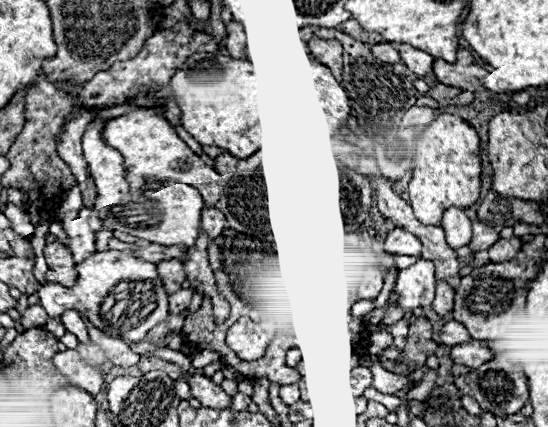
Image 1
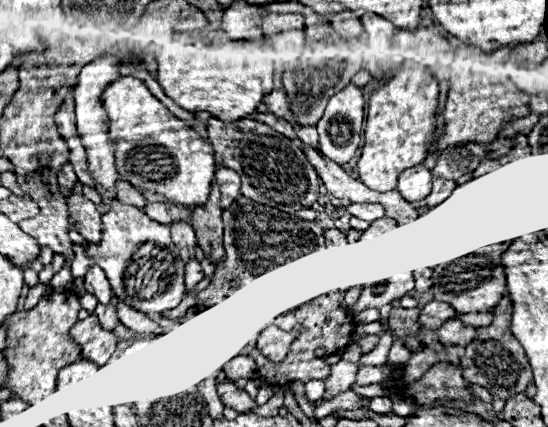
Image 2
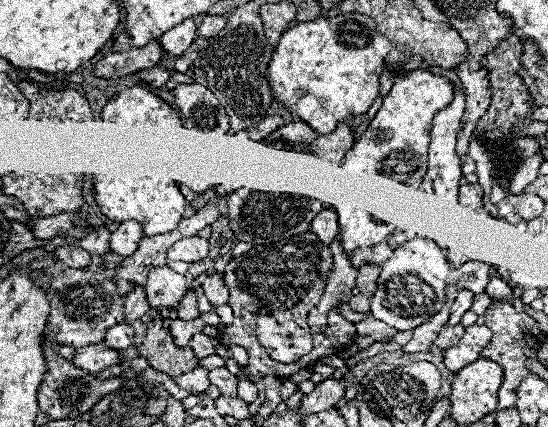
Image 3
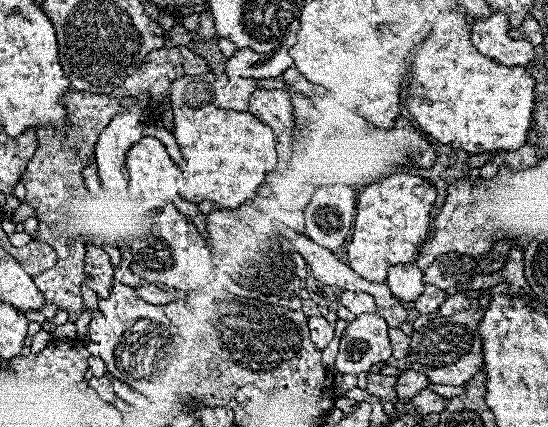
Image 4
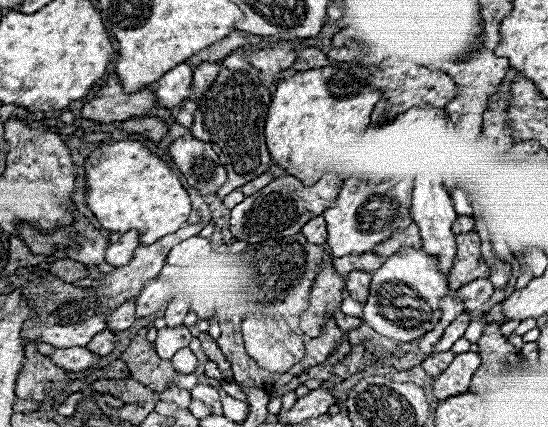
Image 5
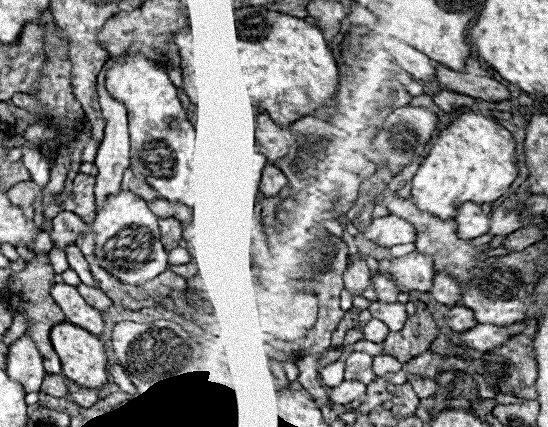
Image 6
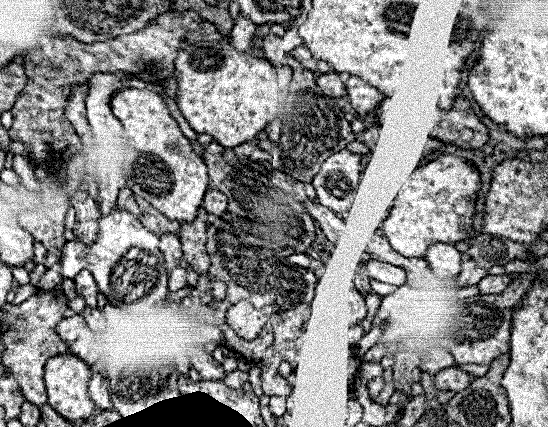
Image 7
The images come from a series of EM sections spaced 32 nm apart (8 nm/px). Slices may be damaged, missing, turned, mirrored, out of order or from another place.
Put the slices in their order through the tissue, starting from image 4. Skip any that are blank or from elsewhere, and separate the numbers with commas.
4, 2, 7, 1, 3, 6, 5

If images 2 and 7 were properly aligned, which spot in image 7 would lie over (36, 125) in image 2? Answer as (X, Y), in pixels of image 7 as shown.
(49, 116)

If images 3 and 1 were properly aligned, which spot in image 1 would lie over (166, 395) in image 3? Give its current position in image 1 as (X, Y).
(410, 395)

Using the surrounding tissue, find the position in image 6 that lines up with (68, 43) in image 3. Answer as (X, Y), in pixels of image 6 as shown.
(523, 64)

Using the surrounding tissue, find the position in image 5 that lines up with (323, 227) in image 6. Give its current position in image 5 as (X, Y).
(244, 248)

